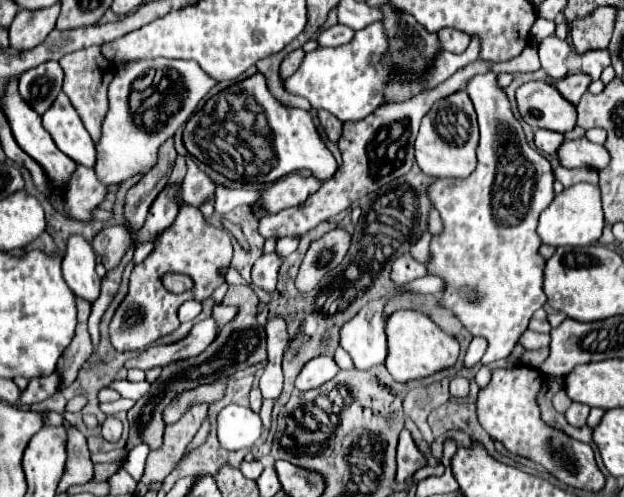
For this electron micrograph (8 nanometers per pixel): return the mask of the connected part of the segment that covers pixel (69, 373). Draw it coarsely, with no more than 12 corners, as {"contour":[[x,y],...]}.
{"contour":[[76,299],[76,335],[60,357],[60,391],[78,373],[78,367],[90,357],[88,315],[92,303]]}

